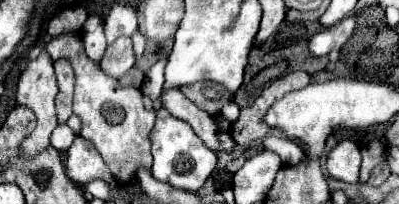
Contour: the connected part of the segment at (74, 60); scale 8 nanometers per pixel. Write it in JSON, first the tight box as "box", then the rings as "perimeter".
{"box":[47,31,155,185],"perimeter":[[[69,31],[53,37],[47,43],[47,53],[55,59],[69,59],[75,69],[75,95],[73,113],[81,117],[81,135],[97,147],[105,165],[109,167],[113,179],[119,185],[129,185],[137,181],[139,169],[151,169],[149,151],[149,131],[155,123],[155,111],[143,107],[143,95],[135,87],[121,87],[117,79],[107,77],[95,61],[91,61],[83,49],[83,39],[79,31]]]}

